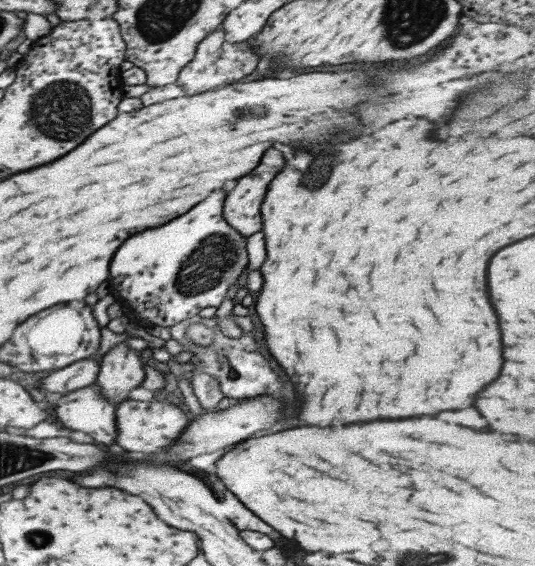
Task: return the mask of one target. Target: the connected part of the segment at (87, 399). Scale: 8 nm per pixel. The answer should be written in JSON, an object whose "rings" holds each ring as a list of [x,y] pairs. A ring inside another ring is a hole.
{"rings":[[[93,384],[62,395],[55,403],[55,412],[67,428],[89,434],[97,444],[113,444],[117,434],[115,408],[99,390]]]}

